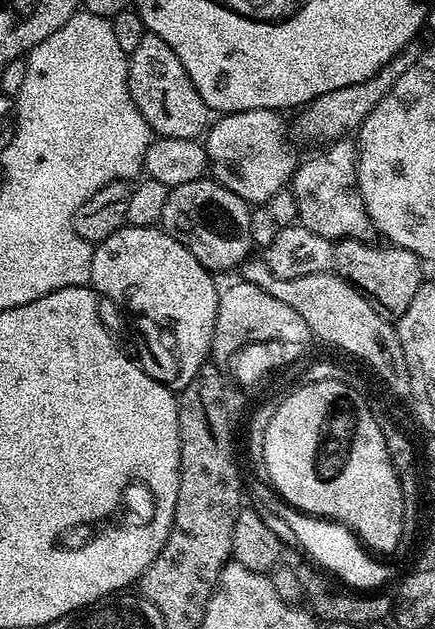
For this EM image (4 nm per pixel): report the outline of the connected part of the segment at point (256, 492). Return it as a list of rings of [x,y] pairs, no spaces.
[[[254,480],[247,483],[246,496],[249,503],[260,509],[269,517],[280,518],[290,530],[301,548],[312,558],[323,571],[338,579],[343,585],[355,591],[370,592],[378,590],[382,584],[395,579],[394,570],[388,564],[382,564],[373,553],[370,553],[361,540],[347,526],[337,521],[327,520],[303,514],[291,507],[285,499],[267,481]]]

